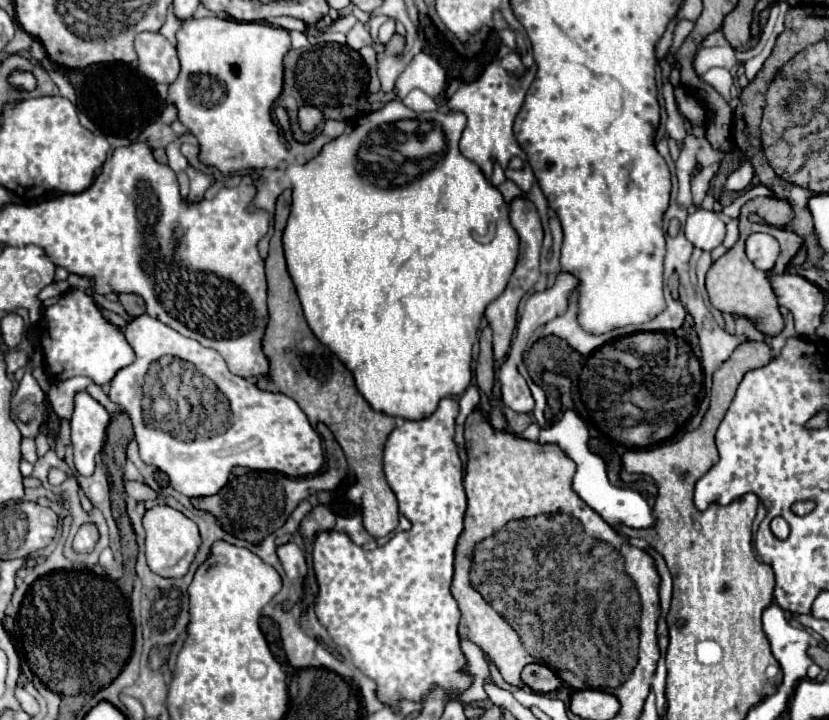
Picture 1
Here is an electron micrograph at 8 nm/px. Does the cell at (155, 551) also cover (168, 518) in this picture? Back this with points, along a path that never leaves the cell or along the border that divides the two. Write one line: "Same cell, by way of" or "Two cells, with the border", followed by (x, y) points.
Same cell, by way of (155, 548), (174, 534)

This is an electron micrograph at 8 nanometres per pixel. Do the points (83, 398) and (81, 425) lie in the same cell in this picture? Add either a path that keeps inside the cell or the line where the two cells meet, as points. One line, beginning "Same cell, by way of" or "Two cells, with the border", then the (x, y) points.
Same cell, by way of (83, 412)

